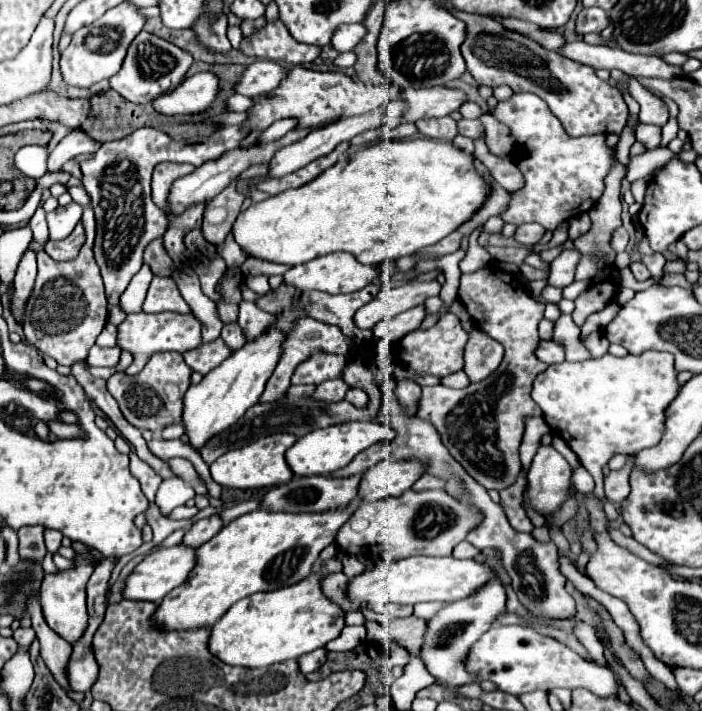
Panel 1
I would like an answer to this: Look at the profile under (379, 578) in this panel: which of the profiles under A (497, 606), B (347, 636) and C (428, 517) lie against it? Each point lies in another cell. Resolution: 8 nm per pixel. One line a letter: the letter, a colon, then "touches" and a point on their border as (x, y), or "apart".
A: touches (472, 594)
B: apart
C: touches (419, 555)

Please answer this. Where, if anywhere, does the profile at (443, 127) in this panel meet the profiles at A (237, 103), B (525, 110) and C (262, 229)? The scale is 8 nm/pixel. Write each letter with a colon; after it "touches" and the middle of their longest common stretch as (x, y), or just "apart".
A: apart
B: apart
C: touches (434, 139)

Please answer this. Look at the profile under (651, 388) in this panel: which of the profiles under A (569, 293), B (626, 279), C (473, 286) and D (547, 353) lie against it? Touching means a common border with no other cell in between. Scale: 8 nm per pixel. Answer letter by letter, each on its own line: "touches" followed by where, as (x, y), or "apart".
A: apart
B: apart
C: touches (531, 389)
D: touches (556, 362)

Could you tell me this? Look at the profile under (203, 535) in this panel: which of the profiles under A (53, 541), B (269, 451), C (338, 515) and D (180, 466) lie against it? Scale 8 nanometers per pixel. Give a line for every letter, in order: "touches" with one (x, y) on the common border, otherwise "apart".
A: apart
B: apart
C: touches (210, 538)
D: apart

